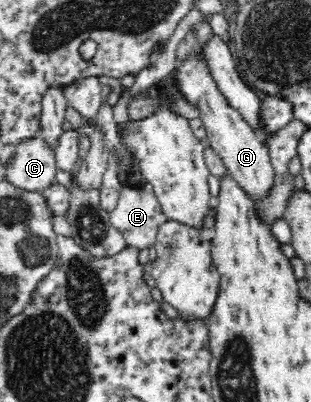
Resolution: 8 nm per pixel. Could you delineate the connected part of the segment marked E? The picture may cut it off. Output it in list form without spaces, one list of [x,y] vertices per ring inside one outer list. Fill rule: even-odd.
[[[147,183],[143,187],[140,185],[122,185],[120,187],[118,202],[116,208],[109,213],[111,224],[122,232],[124,236],[125,243],[127,245],[134,245],[138,249],[142,250],[145,248],[153,249],[154,240],[156,239],[158,230],[162,227],[162,224],[165,224],[168,221],[166,213],[162,210],[162,205],[158,201],[156,193],[150,188],[150,185]]]

